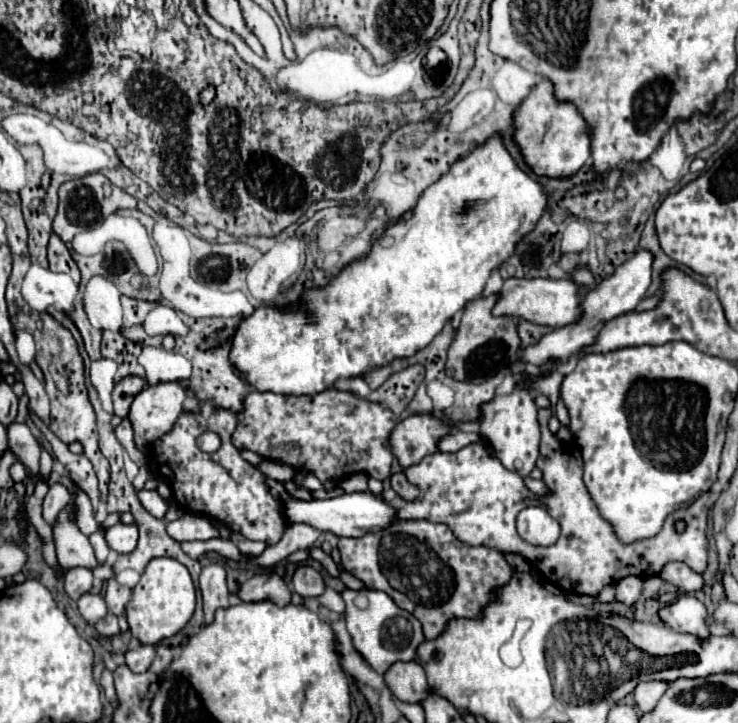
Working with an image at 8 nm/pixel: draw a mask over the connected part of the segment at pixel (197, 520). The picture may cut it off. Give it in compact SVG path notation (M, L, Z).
M184 513L176 521L168 523L166 529L180 543L182 541L208 541L208 539L218 537L218 529L210 523L210 519L202 515L194 515L194 513Z

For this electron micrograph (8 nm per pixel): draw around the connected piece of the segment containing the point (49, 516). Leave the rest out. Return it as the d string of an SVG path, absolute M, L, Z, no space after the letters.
M60 483L52 485L44 497L44 519L46 519L46 523L54 525L56 515L60 513L60 509L64 509L70 503L70 499L72 499L72 495L64 485L60 485Z

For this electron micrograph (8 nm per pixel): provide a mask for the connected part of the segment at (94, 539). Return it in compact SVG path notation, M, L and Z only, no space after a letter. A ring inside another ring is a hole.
M96 532L89 536L91 545L94 548L95 555L99 564L103 564L107 560L110 548L108 547L103 533Z

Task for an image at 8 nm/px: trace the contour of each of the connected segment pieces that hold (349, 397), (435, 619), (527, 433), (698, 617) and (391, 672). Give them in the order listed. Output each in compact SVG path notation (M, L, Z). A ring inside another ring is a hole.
M326 389L318 395L276 395L276 393L260 393L250 391L244 401L242 419L232 435L232 443L236 449L250 449L266 459L274 459L286 465L292 465L296 471L310 471L320 481L340 481L346 475L366 473L378 481L390 477L392 453L386 447L388 435L398 423L398 417L378 403L358 399L350 391Z
M396 521L390 529L384 529L382 533L370 533L358 539L340 539L338 551L342 555L342 565L348 573L362 579L366 583L366 589L378 589L388 593L402 609L410 611L424 627L424 637L436 639L446 631L448 621L454 617L464 619L480 619L484 615L484 609L496 599L496 591L502 589L510 577L512 569L504 561L504 555L496 549L488 547L470 547L462 543L454 533L442 525L442 523L430 523L430 521ZM382 539L382 571L378 563L378 547Z
M520 381L518 387L510 395L498 395L490 403L482 405L480 429L486 441L494 447L496 457L508 471L524 471L520 477L528 477L536 467L538 459L538 443L540 443L540 427L538 427L538 405L530 395L532 389L526 381ZM522 467L522 469L520 469Z
M678 593L676 603L660 609L660 619L674 631L694 633L702 639L710 635L708 631L710 615L706 613L706 607L696 597L690 597L684 593Z
M416 661L394 663L386 671L384 679L394 697L404 703L420 703L422 699L426 699L426 695L430 695L422 665Z

